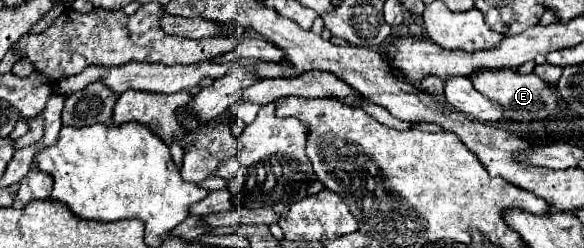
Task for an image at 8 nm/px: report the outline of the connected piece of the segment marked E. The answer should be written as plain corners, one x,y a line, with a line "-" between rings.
483,69
483,71
475,71
475,75
471,75
471,83
481,95
495,99
495,103
499,103
503,107
503,113
513,123
523,123
523,121
531,121
531,119
551,119
557,111
557,95
535,73
521,75
511,69
499,69
499,71

